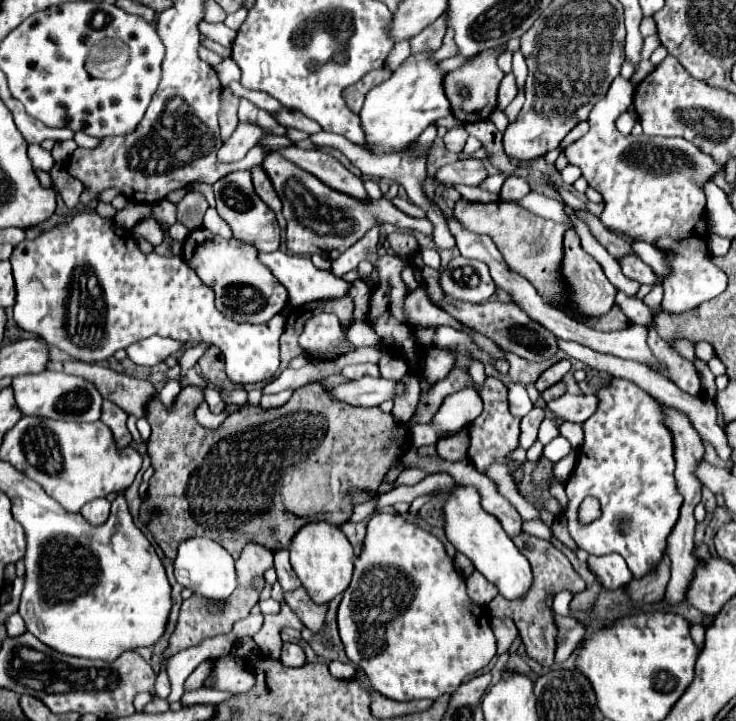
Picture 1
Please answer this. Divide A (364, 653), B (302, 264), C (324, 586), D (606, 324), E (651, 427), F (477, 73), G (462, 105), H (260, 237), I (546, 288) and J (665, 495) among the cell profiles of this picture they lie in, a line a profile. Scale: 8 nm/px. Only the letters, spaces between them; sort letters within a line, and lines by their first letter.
A
B
C
D I
E J
F G
H

